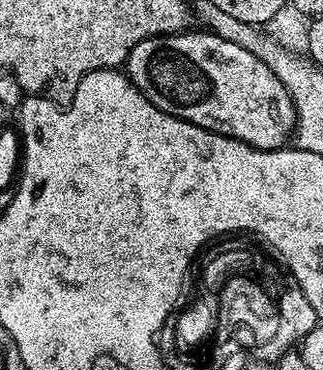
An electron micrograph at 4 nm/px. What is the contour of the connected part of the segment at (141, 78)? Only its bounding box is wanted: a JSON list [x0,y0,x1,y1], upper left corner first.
[123,29,297,151]

